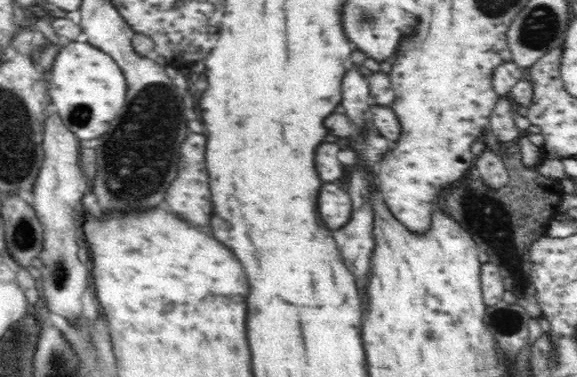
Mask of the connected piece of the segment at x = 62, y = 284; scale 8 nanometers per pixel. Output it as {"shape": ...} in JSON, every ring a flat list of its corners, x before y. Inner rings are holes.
{"shape":[[53,109,44,124,44,162,32,188,33,208,44,228,44,248,40,254,42,294,49,311,64,318,76,318,76,314,82,316,82,294,90,282,88,268,79,260,79,247,74,239,80,232,80,225,72,217,72,204,80,204,88,190,88,182,79,165,80,141]]}

